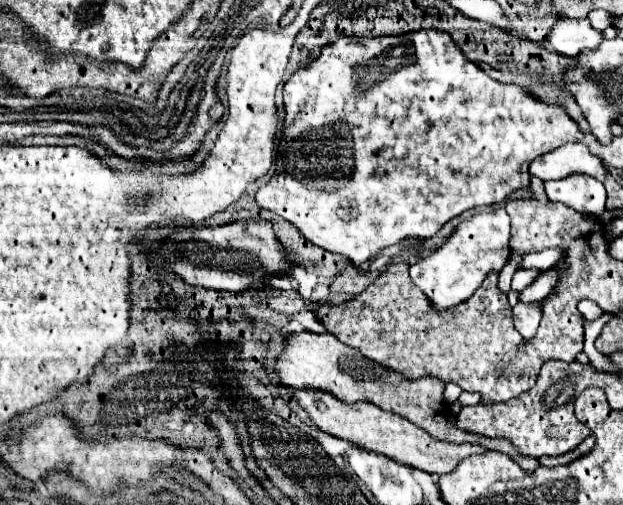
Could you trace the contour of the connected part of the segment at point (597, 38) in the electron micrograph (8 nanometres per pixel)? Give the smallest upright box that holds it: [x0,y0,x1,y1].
[550,17,602,58]

